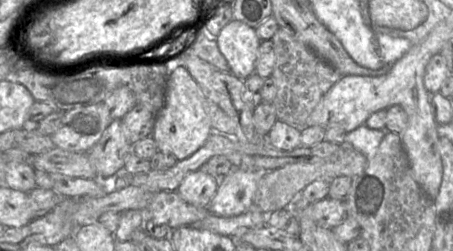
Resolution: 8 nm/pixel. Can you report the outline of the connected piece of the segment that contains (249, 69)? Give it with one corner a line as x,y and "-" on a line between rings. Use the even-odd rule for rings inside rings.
235,19
225,25
216,37
217,46
228,62
230,72
242,80
255,72
260,42
255,28

